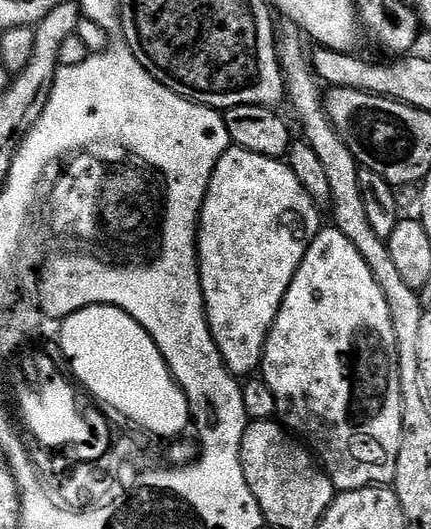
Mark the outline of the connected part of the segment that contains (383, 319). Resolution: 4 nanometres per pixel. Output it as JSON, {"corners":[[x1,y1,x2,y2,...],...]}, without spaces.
{"corners":[[326,226,311,241,283,297,283,305,275,317,273,328,269,330,269,336,265,342,265,356,261,359,259,371,271,389,271,393,275,393,276,418,294,436,304,440,308,450,319,460,320,466,338,492,392,484,395,477,395,465,399,461,401,426,403,425,401,386,399,385,399,349,395,341,395,325,391,323,391,309,387,307,387,297,383,295,379,281,375,281,371,269,367,269,367,261,363,261,359,249,355,249,355,245,351,245,351,241,347,241,347,237,343,237,343,233,339,233,336,227]]}

